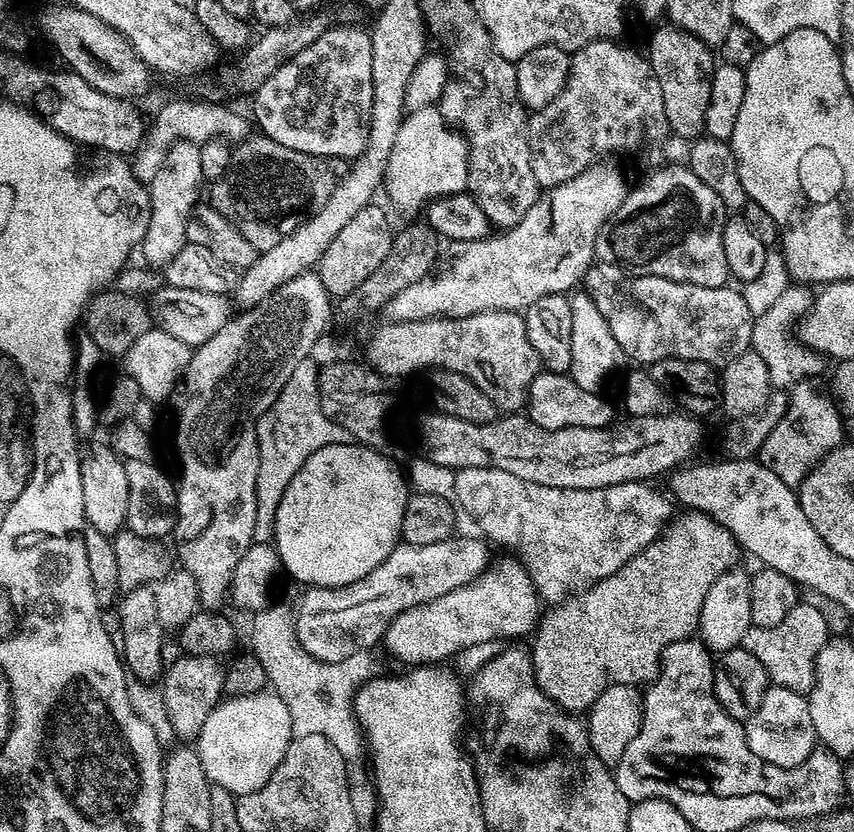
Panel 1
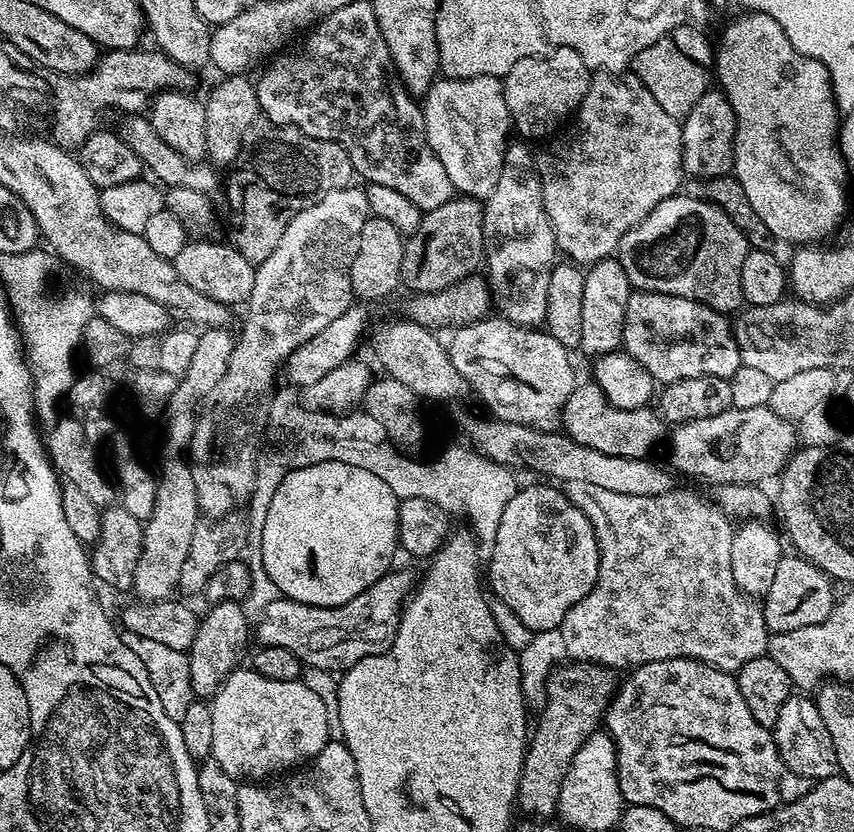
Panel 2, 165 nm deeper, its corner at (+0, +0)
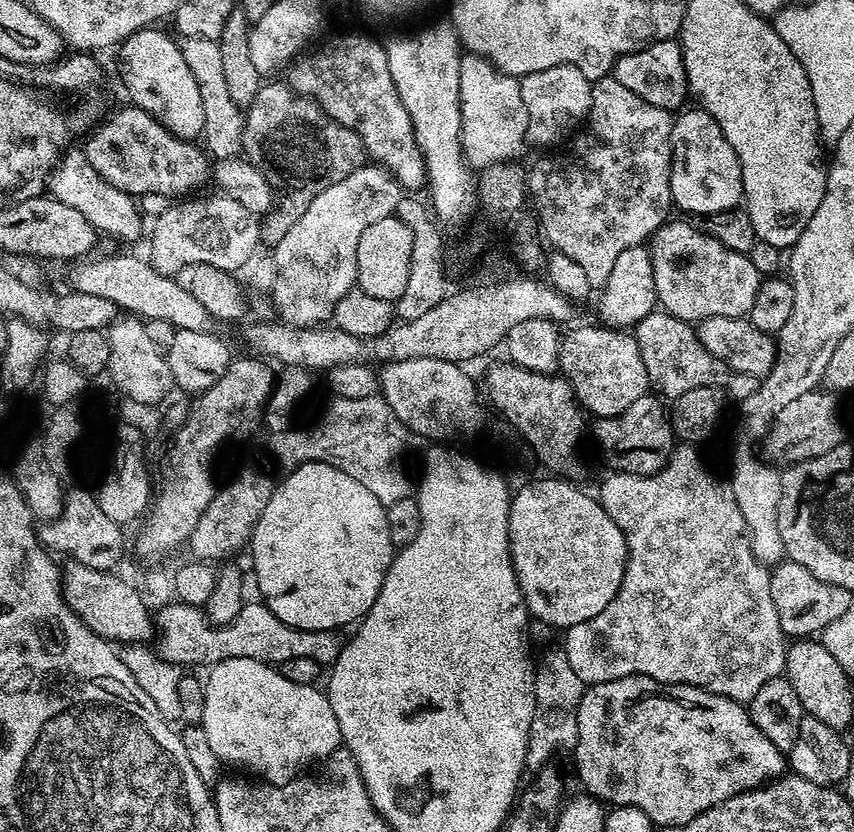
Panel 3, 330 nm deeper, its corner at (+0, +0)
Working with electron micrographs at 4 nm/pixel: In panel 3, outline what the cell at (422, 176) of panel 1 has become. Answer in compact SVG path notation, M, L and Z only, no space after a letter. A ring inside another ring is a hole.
M471 54L461 55L460 58L460 149L464 151L465 161L473 169L489 168L495 164L506 164L517 159L523 148L526 148L528 138L528 115L526 114L526 102L522 102L522 90L520 89L520 81L517 77L507 76L505 72L499 72L495 66L486 58L474 56Z

